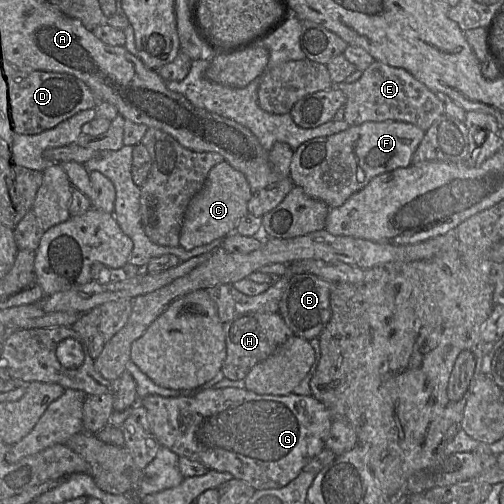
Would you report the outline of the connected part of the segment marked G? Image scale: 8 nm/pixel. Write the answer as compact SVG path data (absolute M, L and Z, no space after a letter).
M208 388L193 396L163 397L148 395L139 400L148 413L151 432L160 445L178 456L204 464L208 470L228 472L256 490L281 488L291 482L304 466L324 449L332 417L327 407L314 396L256 394L245 388Z

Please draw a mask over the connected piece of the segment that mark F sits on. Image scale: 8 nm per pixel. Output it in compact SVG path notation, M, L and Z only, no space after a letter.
M390 120L350 126L342 132L308 140L295 149L289 178L309 196L336 208L378 175L410 166L424 135L425 131L415 125Z

